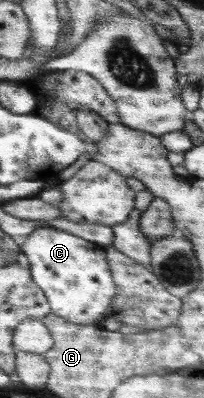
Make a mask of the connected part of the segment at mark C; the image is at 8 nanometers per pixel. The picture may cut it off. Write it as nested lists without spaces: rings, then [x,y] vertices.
[[[48,224],[33,230],[22,245],[22,250],[30,263],[33,282],[43,290],[49,302],[51,313],[64,318],[68,322],[79,325],[100,324],[107,316],[108,307],[111,305],[117,286],[113,282],[107,254],[99,243],[89,242],[80,236],[65,232]]]

